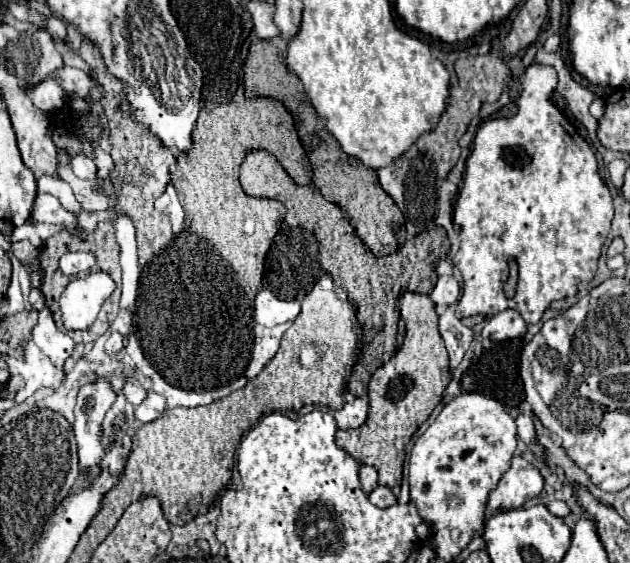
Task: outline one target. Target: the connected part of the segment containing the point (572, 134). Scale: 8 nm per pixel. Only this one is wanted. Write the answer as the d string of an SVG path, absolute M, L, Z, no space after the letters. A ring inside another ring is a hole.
M542 63L526 67L518 113L510 119L488 119L478 127L452 215L454 223L460 225L460 249L454 265L464 277L464 291L456 307L458 319L472 315L492 317L504 309L516 309L526 323L538 323L552 301L576 295L596 275L598 255L602 253L614 215L612 197L600 177L594 151L548 99L556 83L552 67ZM510 257L516 259L520 273L514 299L506 299L502 291L508 279Z

